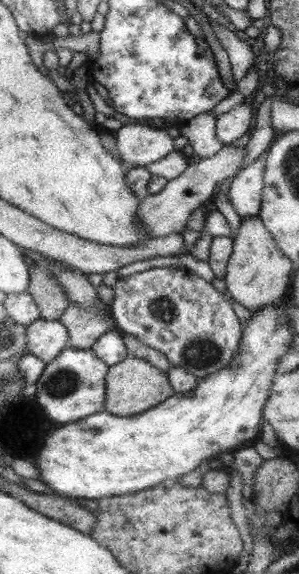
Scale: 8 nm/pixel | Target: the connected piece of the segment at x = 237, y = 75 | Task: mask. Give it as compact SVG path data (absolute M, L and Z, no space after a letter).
M207 19L207 22L228 56L233 80L237 83L250 70L255 56L250 46L236 37L234 31L228 30L214 20Z

